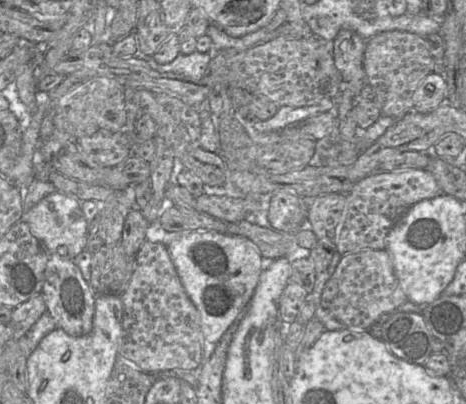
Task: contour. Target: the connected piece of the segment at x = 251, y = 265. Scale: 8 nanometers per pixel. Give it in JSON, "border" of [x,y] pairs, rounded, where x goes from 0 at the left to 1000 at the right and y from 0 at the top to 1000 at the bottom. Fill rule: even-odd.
{"border":[[[455,569],[399,574],[363,599],[358,614],[399,725],[427,772],[438,832],[433,903],[485,817],[519,790],[562,673],[562,634],[534,592]]]}

